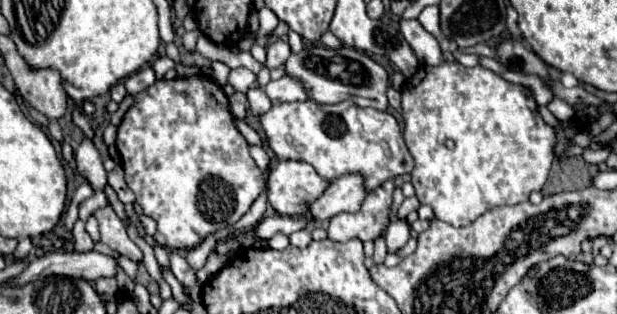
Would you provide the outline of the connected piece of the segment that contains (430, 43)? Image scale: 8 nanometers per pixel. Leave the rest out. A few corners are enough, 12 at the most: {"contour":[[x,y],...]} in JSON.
{"contour":[[417,19],[401,21],[401,35],[421,65],[441,65],[437,37]]}

